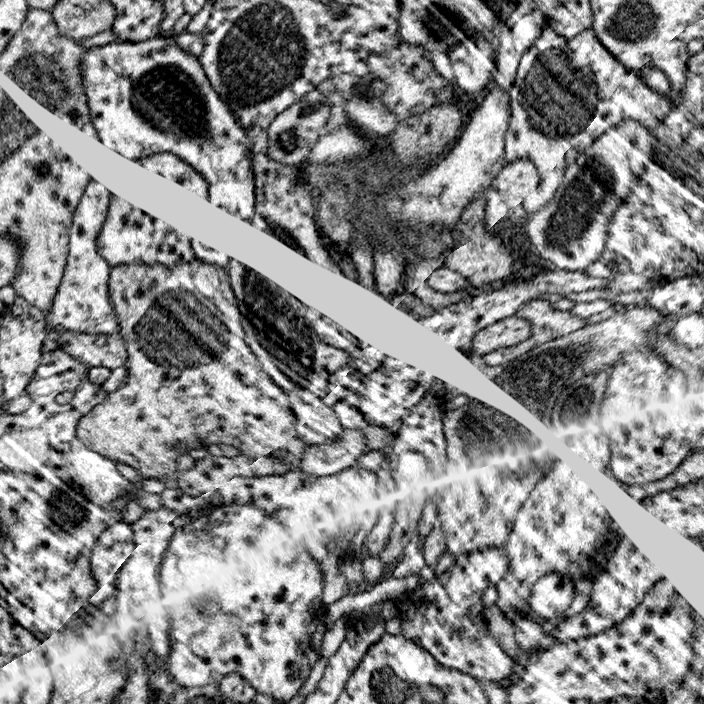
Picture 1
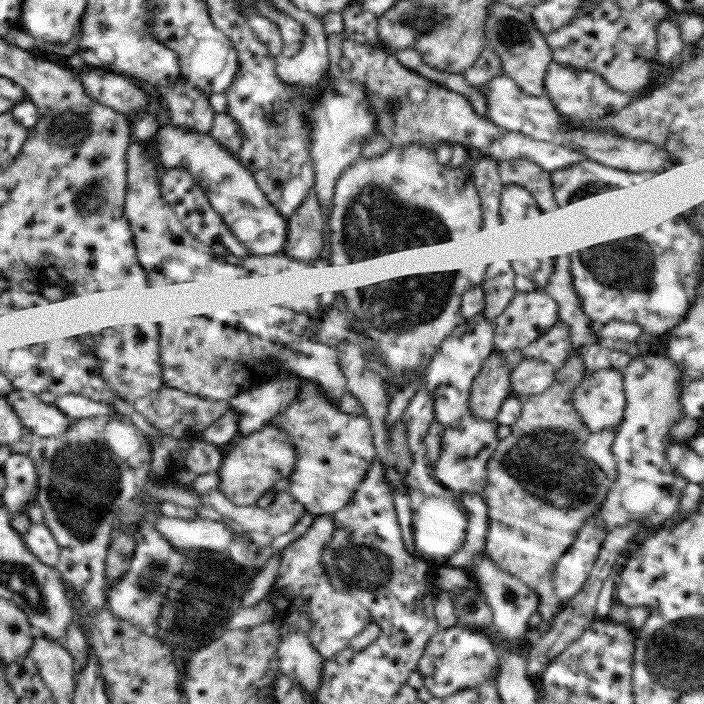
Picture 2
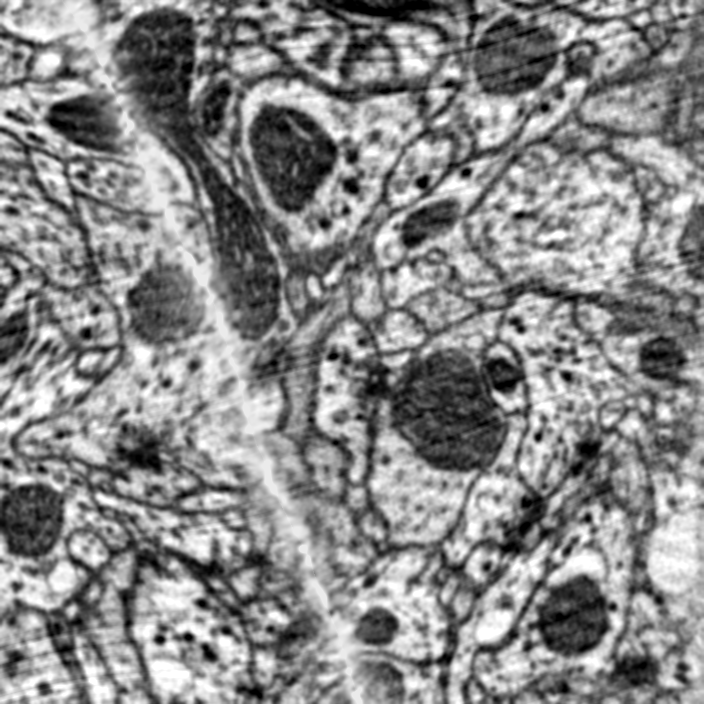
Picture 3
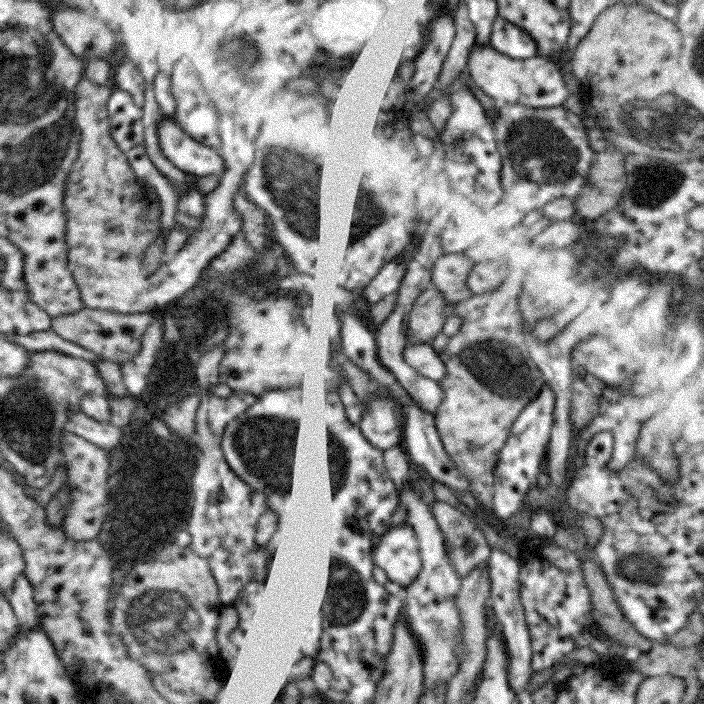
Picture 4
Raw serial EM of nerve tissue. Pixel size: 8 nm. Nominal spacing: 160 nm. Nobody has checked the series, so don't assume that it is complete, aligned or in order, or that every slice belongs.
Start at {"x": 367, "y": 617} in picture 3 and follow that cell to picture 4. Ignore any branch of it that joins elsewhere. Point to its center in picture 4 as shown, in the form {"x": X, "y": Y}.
{"x": 399, "y": 555}

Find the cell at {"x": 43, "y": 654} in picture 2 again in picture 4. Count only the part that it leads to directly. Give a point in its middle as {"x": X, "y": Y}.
{"x": 1, "y": 620}

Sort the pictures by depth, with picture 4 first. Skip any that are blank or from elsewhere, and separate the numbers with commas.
4, 2, 3, 1

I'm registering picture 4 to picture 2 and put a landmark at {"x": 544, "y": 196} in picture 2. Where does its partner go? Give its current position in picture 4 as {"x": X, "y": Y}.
{"x": 485, "y": 134}

